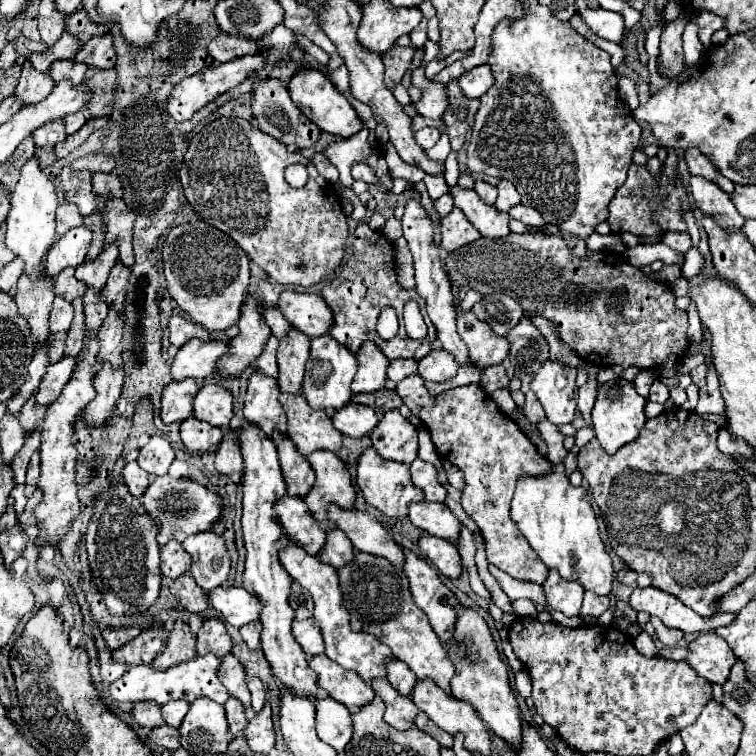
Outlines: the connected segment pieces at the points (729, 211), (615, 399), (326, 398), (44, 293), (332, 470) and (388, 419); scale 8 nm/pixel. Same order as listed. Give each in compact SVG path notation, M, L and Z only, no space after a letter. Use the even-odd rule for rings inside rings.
M690 174L688 178L688 188L694 198L696 208L700 208L702 214L710 216L722 216L722 228L726 226L728 230L740 230L742 224L746 222L738 210L734 208L730 196L712 180L706 180L704 176L694 176Z
M624 378L610 380L610 382L606 382L598 388L596 404L594 404L594 410L592 410L592 428L596 432L596 438L598 438L600 446L608 454L616 454L616 450L620 450L624 444L638 438L640 430L646 424L644 408L646 408L646 398L642 398L634 390L634 384L624 380Z
M322 334L318 338L312 338L312 350L310 350L310 358L312 362L328 362L330 366L306 366L306 376L302 382L302 392L308 400L308 404L316 410L336 410L342 408L350 398L352 398L352 390L350 390L350 382L356 374L356 358L354 352L348 350L346 346L340 346L340 342L336 342L330 334Z
M24 274L18 280L18 292L14 296L14 302L18 304L18 314L26 318L32 334L36 336L36 348L44 346L44 342L50 336L48 314L52 310L54 300L52 284L54 282L44 274L40 274L38 284L32 284L30 278Z
M316 450L316 454L310 454L306 458L314 472L316 472L316 482L312 490L308 492L308 498L304 502L308 504L310 512L322 526L324 530L336 528L332 522L326 520L326 508L330 504L338 504L342 508L352 508L354 506L354 488L350 480L350 472L346 464L332 452L328 450Z
M390 410L382 416L376 430L370 434L372 446L386 460L398 460L410 464L418 454L416 428L400 410Z

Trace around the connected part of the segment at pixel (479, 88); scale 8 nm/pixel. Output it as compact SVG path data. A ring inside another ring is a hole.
M484 64L484 66L476 66L476 68L468 70L468 72L464 72L464 74L458 78L458 84L460 84L462 94L464 94L466 98L480 98L480 96L494 84L490 66Z

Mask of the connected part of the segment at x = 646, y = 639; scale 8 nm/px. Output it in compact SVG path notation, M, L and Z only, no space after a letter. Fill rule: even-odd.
M648 632L638 634L638 636L634 638L634 646L636 646L636 650L638 650L642 656L646 656L646 658L656 658L656 646L654 646L654 640L652 640L652 636L650 636Z

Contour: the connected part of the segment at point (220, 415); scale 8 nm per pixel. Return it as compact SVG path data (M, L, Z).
M220 384L204 386L194 398L194 416L210 426L228 426L232 412L232 394Z

